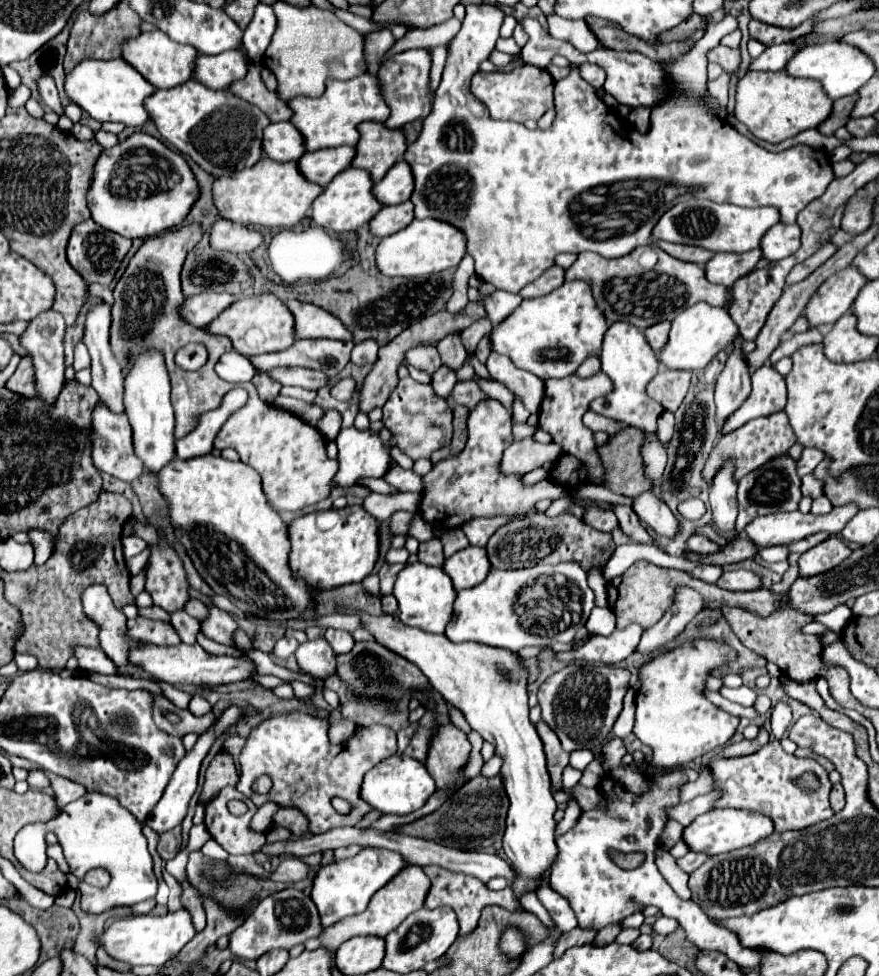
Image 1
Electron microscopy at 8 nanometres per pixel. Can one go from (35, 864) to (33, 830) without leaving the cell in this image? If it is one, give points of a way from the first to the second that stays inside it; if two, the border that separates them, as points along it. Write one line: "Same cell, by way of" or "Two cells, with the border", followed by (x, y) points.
Same cell, by way of (33, 847)

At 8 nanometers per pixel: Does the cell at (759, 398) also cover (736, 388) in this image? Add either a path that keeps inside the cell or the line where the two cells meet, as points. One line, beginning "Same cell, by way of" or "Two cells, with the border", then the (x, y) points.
Two cells, with the border (720, 429), (723, 429), (724, 423), (743, 405), (743, 402), (747, 401), (748, 395), (751, 393), (752, 390), (752, 373)

